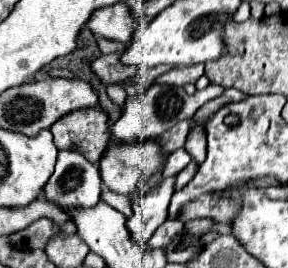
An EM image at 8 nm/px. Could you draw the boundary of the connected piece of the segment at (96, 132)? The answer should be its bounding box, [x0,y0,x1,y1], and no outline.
[51,108,109,162]

